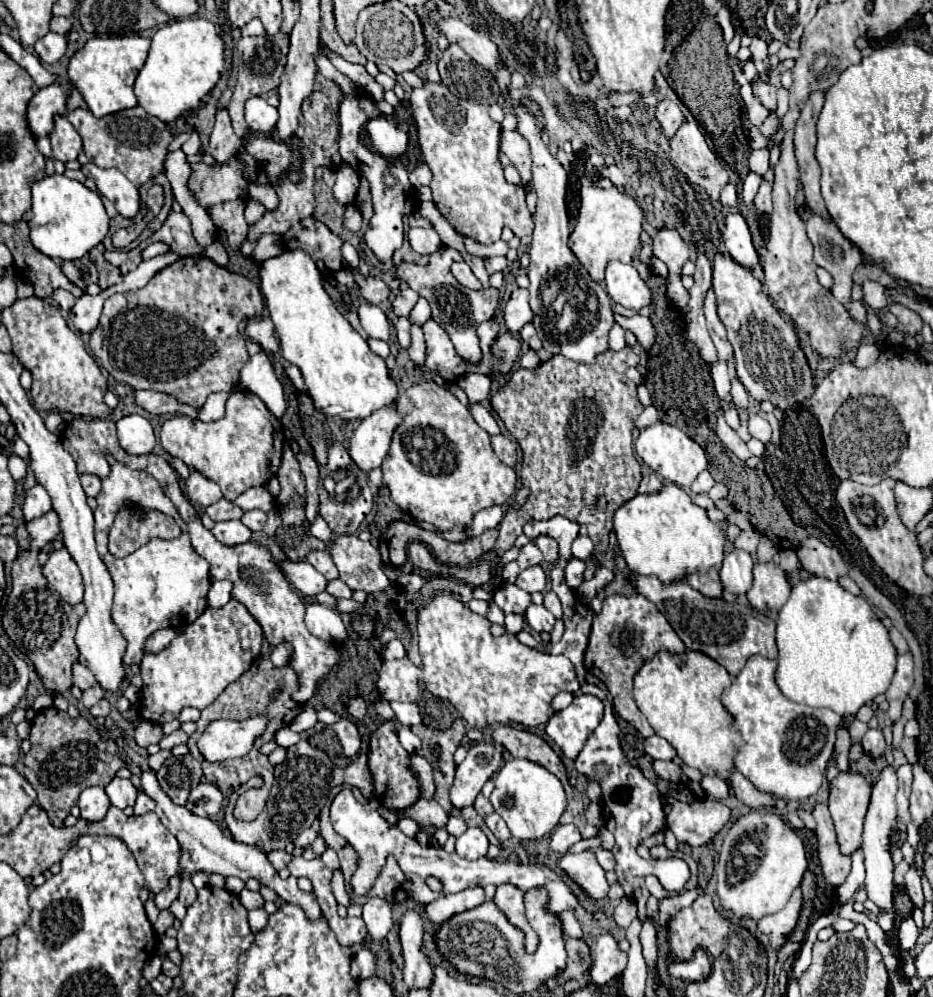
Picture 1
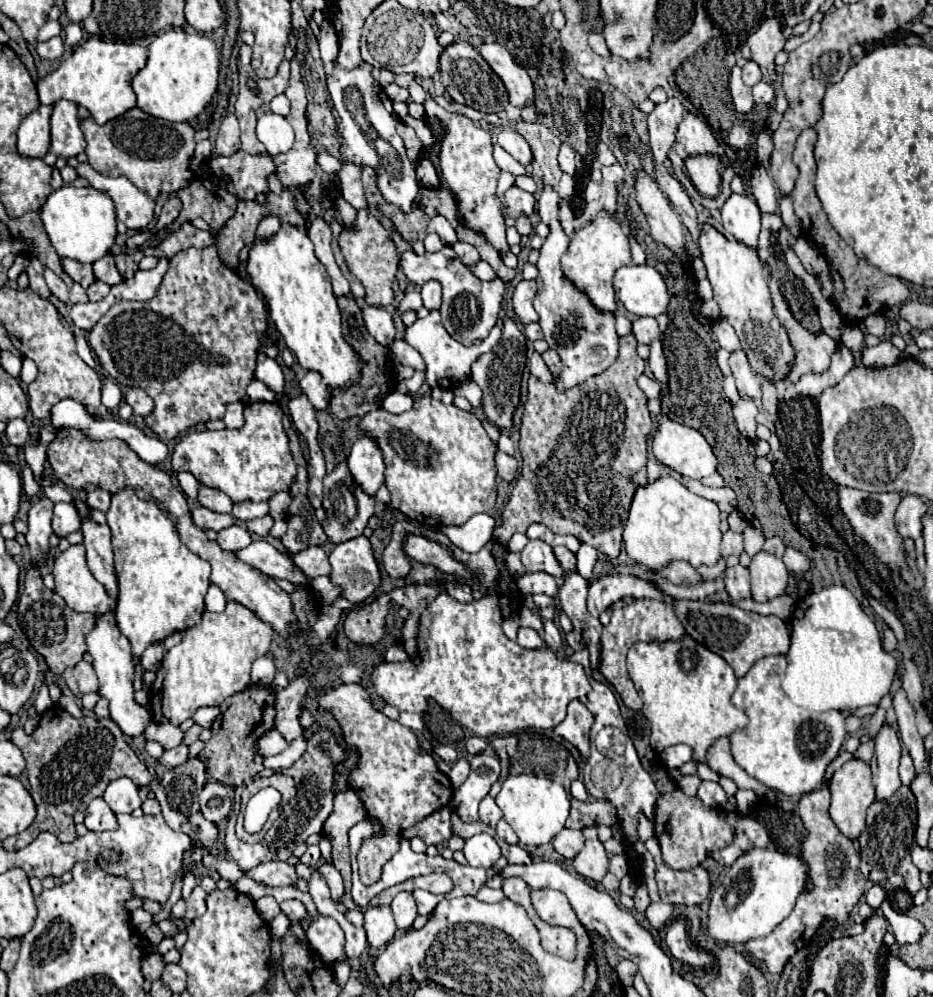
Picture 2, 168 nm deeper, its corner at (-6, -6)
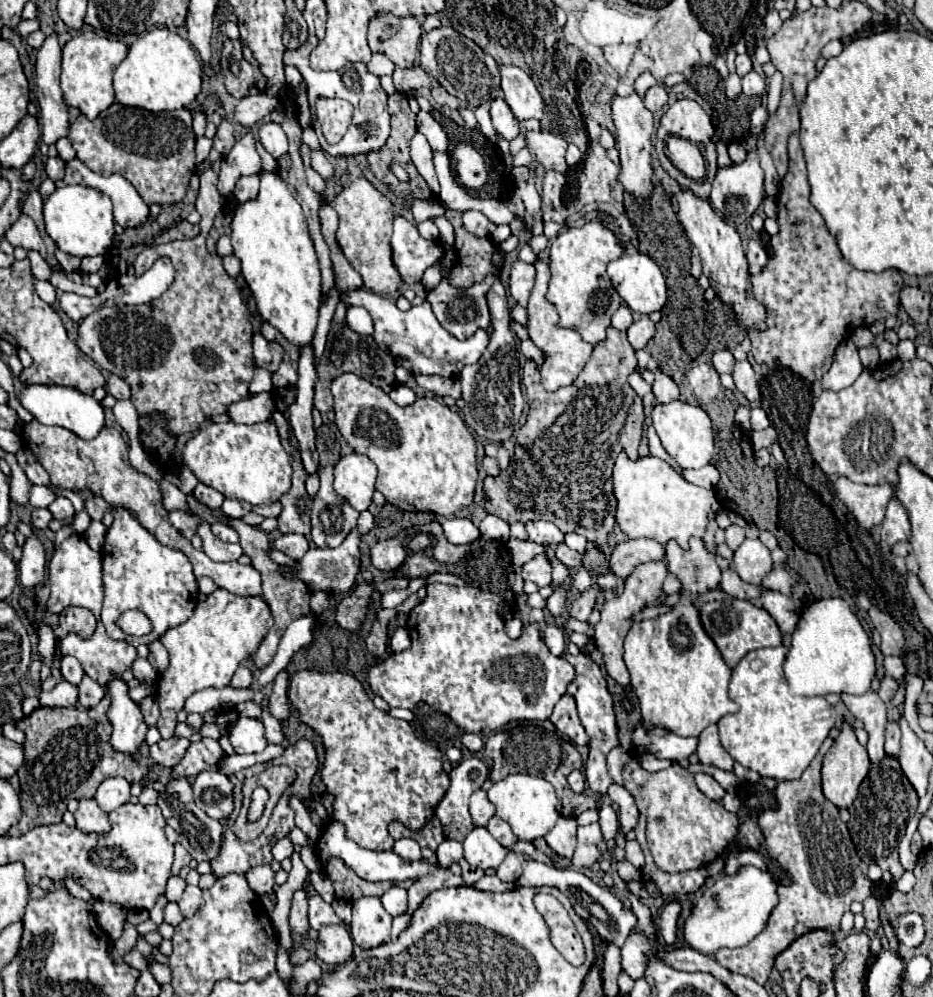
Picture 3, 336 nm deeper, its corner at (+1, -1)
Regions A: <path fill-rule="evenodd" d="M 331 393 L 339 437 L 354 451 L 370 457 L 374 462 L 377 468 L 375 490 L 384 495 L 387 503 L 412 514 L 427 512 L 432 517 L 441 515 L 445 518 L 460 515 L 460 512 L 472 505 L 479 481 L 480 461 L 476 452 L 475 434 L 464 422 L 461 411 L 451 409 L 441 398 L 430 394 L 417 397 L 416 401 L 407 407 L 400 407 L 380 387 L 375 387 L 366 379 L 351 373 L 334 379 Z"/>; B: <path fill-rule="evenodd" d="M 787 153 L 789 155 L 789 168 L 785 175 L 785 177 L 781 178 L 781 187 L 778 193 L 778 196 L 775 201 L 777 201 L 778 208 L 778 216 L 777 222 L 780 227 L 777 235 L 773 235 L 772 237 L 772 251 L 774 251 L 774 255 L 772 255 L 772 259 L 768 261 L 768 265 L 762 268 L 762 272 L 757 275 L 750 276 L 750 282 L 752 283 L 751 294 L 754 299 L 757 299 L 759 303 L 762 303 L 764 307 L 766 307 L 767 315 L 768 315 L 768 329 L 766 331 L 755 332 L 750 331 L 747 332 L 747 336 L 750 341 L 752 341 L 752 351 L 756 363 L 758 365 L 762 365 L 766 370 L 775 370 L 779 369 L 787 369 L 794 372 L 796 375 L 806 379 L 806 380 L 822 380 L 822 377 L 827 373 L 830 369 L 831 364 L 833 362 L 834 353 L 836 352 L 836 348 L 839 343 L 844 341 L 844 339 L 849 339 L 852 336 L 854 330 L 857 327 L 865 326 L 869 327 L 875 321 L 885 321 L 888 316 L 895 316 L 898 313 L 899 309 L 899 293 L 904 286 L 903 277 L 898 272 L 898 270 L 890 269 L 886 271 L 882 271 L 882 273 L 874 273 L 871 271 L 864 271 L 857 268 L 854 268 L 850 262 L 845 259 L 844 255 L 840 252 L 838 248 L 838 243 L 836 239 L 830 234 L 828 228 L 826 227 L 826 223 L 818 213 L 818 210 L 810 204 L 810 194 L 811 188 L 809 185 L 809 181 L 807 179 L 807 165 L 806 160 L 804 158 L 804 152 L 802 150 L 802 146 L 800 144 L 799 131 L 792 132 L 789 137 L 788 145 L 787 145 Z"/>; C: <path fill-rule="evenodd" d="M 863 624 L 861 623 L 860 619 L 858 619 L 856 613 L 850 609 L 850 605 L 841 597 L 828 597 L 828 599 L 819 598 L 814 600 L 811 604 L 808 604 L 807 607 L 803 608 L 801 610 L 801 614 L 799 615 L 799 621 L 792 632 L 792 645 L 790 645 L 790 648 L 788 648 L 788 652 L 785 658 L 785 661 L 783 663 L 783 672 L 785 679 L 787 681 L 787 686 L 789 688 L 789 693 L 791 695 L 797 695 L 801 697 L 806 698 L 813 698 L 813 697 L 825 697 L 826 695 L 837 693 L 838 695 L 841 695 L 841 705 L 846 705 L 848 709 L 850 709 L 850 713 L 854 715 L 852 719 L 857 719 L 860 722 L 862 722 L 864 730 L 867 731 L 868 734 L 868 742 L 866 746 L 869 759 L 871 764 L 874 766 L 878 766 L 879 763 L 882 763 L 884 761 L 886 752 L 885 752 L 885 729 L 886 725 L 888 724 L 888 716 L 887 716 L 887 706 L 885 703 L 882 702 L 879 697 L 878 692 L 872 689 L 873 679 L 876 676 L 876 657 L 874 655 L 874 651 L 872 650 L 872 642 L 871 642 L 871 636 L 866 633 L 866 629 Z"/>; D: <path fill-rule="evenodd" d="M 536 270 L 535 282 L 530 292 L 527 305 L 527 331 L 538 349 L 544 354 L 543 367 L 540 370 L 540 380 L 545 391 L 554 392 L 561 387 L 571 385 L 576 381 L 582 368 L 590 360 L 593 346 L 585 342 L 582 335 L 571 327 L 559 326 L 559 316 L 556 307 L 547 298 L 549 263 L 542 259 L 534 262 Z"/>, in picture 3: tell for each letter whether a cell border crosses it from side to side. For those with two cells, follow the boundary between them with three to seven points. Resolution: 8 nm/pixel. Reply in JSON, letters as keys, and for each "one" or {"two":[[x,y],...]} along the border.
{"A":"one","B":"one","C":{"two":[[871,689],[859,695],[840,694]]},"D":"one"}

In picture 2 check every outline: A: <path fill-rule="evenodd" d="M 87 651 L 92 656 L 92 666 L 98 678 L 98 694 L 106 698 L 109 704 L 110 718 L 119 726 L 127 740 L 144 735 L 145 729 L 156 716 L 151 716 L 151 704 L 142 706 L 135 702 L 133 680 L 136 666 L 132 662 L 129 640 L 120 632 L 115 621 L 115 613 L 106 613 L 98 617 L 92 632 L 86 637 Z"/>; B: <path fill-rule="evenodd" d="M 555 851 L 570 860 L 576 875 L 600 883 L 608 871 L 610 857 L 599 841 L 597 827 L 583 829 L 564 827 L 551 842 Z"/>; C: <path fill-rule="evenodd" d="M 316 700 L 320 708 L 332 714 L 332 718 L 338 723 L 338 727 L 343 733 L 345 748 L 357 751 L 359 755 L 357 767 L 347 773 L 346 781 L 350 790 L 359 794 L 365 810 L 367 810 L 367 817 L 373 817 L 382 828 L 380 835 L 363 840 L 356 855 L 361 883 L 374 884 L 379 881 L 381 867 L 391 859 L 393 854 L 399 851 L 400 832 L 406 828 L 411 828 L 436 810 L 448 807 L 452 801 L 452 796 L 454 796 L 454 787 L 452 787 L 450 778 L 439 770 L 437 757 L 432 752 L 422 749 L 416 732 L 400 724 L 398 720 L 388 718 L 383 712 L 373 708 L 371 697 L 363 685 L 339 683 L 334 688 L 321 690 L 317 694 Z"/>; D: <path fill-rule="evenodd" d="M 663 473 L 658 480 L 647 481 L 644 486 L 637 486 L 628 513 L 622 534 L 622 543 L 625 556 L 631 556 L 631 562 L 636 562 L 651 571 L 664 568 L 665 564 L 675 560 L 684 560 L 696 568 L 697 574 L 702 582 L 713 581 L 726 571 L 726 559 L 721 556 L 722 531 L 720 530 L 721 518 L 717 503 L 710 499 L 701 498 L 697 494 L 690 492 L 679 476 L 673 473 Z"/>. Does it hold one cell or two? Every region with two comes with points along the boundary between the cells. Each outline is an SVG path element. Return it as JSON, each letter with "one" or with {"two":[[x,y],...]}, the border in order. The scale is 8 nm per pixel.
{"A":"one","B":{"two":[[582,829],[583,846],[570,860]]},"C":"one","D":{"two":[[722,557],[713,565],[701,564],[696,569]]}}

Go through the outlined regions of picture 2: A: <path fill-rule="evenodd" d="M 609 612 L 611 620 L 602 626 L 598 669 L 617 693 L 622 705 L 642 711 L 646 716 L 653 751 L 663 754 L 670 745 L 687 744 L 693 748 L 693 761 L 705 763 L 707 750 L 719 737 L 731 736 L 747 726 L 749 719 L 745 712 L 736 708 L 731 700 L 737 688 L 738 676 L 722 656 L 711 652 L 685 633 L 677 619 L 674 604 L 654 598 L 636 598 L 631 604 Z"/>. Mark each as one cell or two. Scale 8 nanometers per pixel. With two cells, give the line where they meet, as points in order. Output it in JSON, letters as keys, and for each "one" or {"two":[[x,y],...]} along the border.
{"A":{"two":[[684,632],[678,639],[639,640],[627,651],[625,666],[640,698],[640,710]]}}

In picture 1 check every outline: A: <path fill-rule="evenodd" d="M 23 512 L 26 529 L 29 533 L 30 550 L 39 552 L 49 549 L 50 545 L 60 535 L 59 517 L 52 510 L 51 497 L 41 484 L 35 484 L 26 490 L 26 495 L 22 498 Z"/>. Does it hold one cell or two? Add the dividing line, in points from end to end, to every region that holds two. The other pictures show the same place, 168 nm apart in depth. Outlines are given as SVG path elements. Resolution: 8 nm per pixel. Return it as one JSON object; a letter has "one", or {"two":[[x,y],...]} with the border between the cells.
{"A":{"two":[[51,509],[43,515],[25,522]]}}

